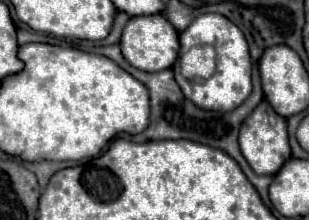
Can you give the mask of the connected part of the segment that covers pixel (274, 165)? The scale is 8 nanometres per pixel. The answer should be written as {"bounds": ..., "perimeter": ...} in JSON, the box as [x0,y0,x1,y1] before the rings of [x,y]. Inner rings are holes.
{"bounds":[239,101,291,175],"perimeter":[[[261,101],[261,105],[257,105],[257,109],[241,125],[239,145],[241,145],[243,157],[249,161],[251,169],[257,175],[275,175],[283,167],[283,163],[291,157],[285,117],[277,115],[267,101]]]}

